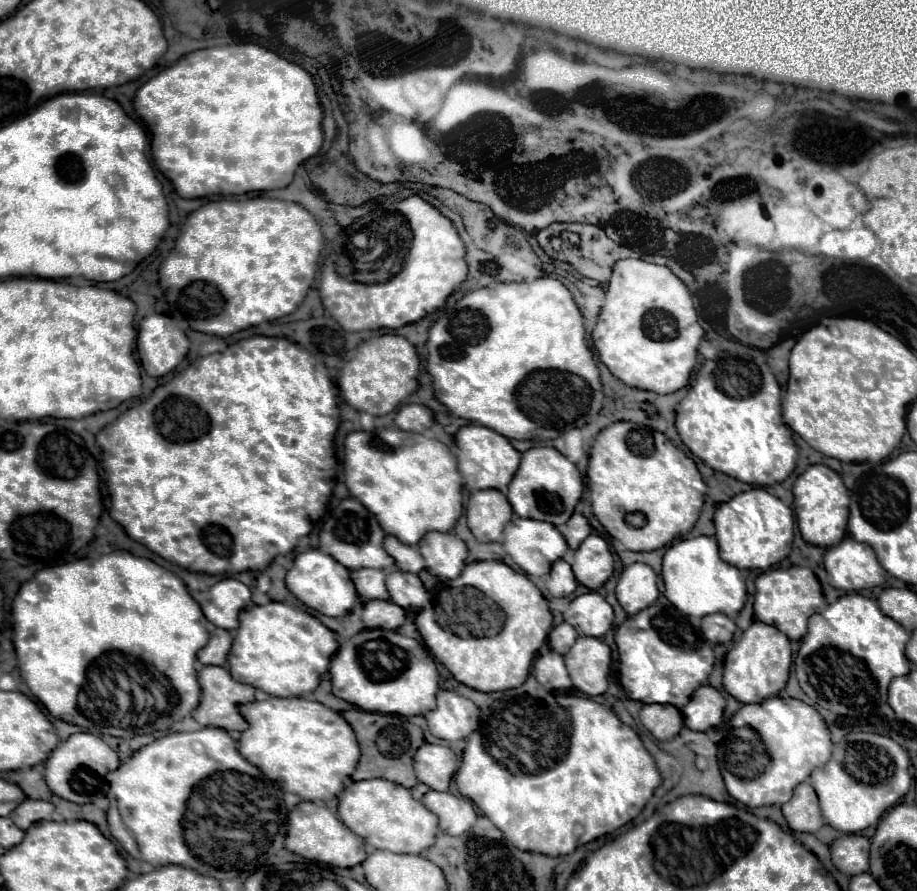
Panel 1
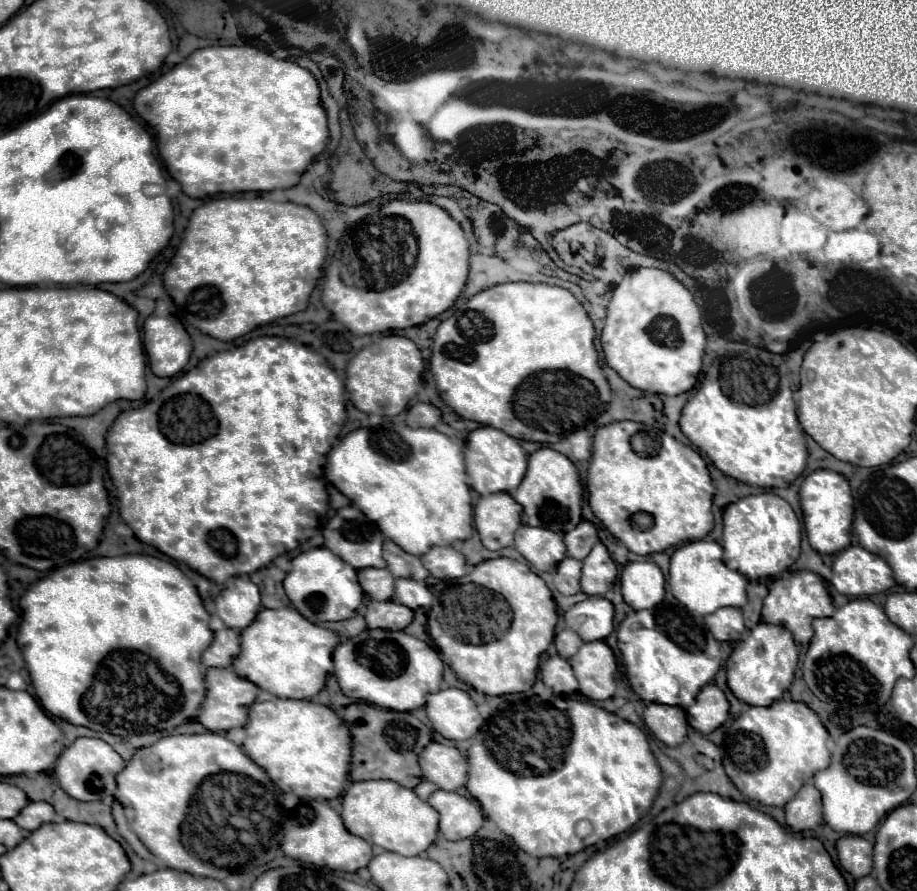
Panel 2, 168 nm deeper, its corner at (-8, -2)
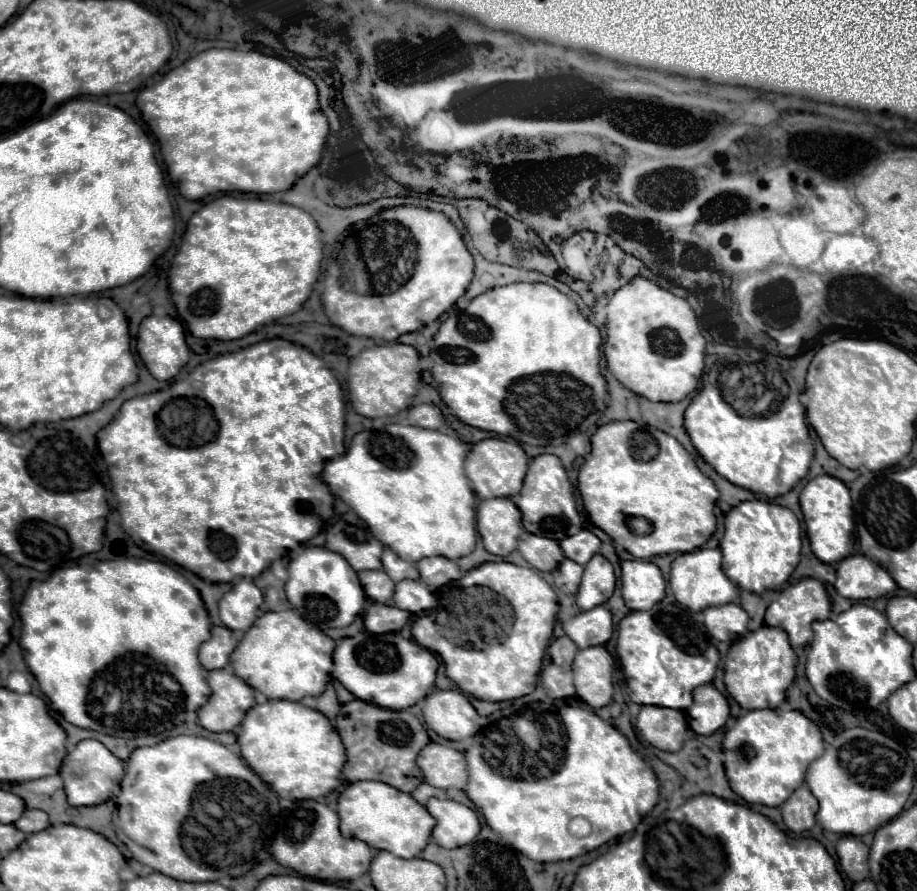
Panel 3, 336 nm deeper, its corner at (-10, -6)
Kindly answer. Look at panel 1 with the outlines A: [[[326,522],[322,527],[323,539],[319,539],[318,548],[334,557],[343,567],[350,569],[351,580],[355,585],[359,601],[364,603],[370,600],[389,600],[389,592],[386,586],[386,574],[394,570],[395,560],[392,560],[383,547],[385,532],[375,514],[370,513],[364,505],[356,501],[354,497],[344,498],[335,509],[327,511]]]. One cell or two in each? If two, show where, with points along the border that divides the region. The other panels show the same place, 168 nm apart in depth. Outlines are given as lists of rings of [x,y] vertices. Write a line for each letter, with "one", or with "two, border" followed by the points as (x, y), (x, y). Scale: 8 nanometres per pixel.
A: two, border (350, 571), (356, 568), (372, 567), (381, 568), (387, 572)

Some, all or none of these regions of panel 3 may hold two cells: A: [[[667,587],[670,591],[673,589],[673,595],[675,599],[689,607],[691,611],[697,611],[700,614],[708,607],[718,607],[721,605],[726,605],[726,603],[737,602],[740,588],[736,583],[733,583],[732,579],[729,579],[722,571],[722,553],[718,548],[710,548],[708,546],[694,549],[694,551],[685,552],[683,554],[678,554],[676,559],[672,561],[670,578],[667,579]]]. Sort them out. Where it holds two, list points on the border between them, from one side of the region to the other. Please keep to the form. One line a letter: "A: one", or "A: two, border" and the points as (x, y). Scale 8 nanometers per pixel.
A: one

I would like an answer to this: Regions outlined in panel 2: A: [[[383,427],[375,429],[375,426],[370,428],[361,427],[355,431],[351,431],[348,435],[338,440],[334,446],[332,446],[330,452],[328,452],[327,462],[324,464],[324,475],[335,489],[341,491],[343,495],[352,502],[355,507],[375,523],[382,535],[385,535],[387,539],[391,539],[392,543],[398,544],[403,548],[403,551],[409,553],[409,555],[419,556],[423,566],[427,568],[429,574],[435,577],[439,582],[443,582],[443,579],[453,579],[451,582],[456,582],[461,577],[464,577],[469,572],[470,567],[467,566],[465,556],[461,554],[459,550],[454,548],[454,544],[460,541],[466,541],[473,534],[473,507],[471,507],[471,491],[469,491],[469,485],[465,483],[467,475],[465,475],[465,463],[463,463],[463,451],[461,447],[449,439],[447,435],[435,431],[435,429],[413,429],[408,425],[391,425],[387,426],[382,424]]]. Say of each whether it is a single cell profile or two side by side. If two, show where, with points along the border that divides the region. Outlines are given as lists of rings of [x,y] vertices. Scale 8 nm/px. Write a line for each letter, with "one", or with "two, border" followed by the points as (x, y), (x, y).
A: two, border (453, 546), (434, 545), (420, 557)

